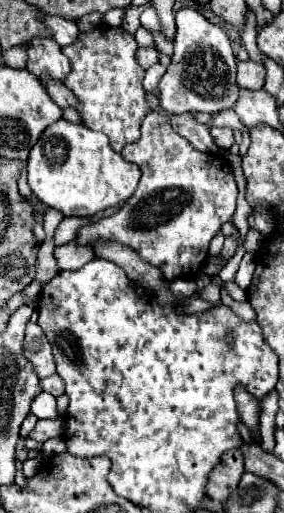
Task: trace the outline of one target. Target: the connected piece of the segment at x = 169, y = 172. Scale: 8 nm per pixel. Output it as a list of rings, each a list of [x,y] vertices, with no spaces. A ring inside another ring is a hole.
[[[153,112],[141,124],[141,138],[125,146],[121,156],[141,168],[141,186],[113,216],[79,228],[75,244],[89,246],[97,240],[121,242],[151,266],[161,268],[167,280],[195,274],[207,258],[209,242],[235,212],[239,190],[229,162],[219,154],[195,150],[171,128],[165,116]]]

